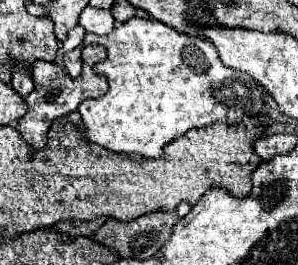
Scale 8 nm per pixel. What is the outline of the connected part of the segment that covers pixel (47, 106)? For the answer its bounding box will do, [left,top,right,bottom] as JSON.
[18,60,108,150]

